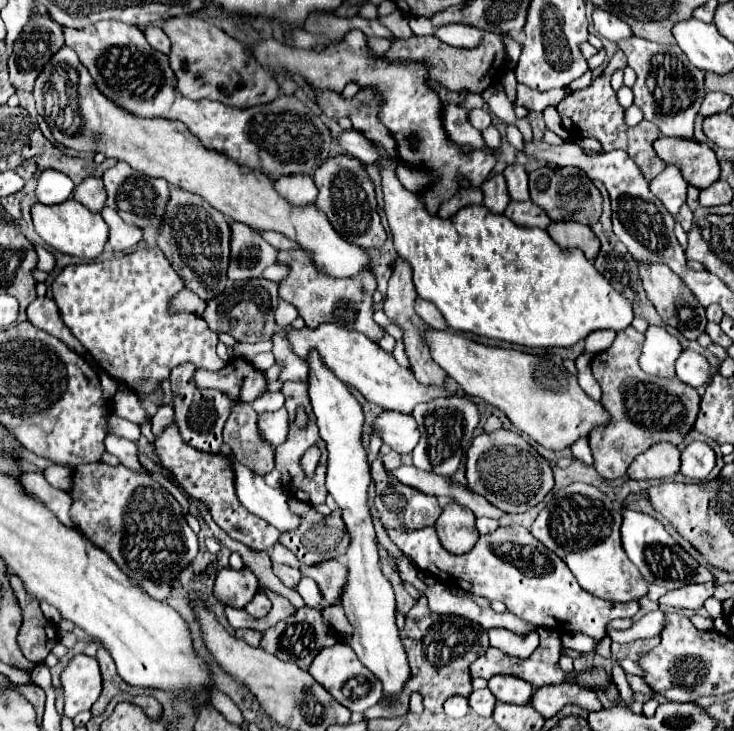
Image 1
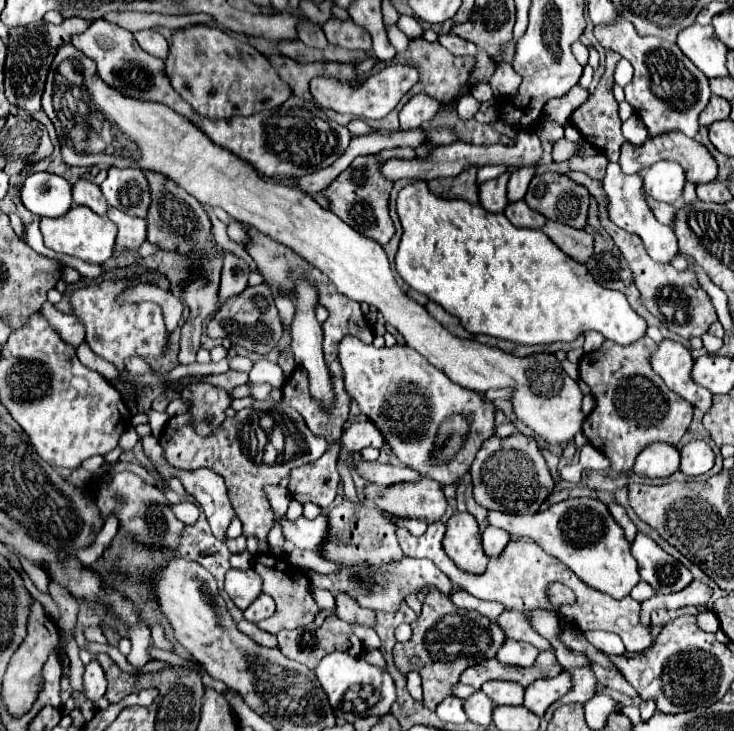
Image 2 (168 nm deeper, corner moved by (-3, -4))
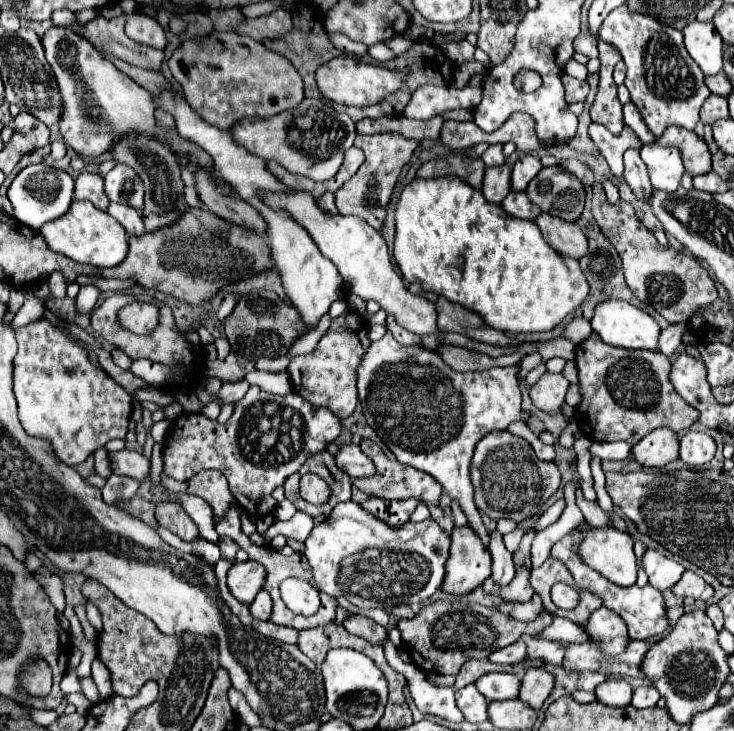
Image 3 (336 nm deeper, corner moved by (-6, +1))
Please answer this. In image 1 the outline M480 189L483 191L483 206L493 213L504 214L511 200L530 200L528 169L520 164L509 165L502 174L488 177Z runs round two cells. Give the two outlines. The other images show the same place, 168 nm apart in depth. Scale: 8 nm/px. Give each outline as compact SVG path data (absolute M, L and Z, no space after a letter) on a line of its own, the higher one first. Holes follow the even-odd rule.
M520 164L509 165L502 175L505 176L508 192L513 201L530 200L527 167Z
M502 174L492 175L480 186L483 191L483 206L489 211L497 214L504 214L504 211L512 200Z

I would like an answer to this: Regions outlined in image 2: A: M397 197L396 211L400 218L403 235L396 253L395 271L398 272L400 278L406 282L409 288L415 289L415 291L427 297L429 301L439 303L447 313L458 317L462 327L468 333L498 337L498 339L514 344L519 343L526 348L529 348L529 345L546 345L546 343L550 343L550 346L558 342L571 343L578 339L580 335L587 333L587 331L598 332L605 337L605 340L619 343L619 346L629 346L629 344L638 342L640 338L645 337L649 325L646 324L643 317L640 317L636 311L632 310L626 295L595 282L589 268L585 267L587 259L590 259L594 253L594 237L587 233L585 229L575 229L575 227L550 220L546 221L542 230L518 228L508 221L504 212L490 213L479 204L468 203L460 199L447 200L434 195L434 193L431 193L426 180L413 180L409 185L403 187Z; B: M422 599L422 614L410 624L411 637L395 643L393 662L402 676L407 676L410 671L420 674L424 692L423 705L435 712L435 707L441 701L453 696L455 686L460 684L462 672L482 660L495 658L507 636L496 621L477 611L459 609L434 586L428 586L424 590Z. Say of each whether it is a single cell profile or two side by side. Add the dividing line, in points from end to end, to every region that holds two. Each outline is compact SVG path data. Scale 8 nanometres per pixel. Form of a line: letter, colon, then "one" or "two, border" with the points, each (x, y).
A: two, border (542, 230), (563, 252), (584, 264)
B: one

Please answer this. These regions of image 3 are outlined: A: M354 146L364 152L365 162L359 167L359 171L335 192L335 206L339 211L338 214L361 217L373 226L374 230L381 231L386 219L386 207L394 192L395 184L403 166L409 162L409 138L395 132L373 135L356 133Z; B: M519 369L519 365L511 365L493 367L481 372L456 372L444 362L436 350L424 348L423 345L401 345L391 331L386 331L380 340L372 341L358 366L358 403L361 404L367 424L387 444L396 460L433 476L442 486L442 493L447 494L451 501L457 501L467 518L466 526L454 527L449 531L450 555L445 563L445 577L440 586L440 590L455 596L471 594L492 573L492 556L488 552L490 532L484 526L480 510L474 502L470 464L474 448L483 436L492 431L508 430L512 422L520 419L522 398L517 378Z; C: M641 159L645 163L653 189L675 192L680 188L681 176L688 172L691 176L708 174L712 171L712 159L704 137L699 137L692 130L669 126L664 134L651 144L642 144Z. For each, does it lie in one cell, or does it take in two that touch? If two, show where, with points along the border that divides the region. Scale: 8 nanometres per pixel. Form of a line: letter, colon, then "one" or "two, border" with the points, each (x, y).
A: one
B: two, border (467, 525), (477, 537), (487, 549)
C: two, border (656, 141), (657, 144), (675, 146), (677, 148), (685, 171)

